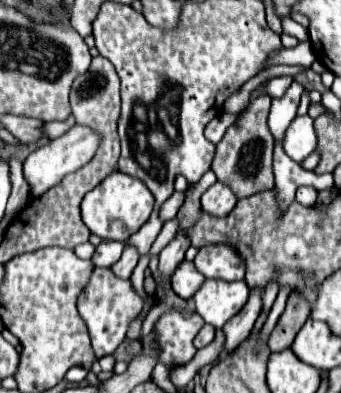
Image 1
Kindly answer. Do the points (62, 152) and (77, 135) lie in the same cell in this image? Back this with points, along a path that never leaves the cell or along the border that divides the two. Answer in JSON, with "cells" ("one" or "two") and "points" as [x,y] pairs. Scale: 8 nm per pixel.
{"cells":"one","points":[[59,149]]}

